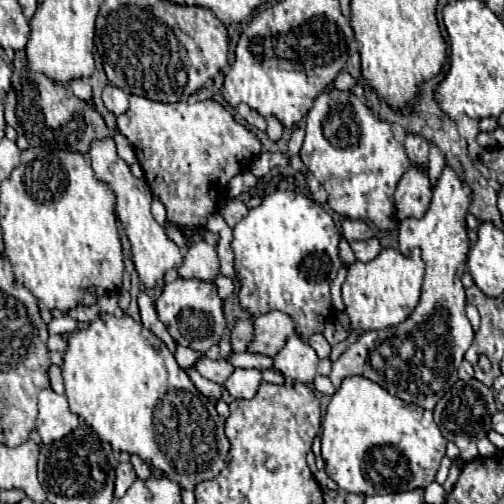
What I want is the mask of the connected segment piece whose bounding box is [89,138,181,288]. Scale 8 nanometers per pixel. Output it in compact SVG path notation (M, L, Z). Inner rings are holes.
M111 138L93 140L89 146L89 158L91 158L91 166L97 174L97 178L105 180L111 186L111 190L115 192L115 198L117 198L115 212L117 212L119 222L125 226L125 234L127 234L129 244L131 244L137 274L147 288L153 288L155 282L165 276L165 272L179 266L181 250L167 236L165 228L159 226L155 222L155 218L151 216L151 210L149 210L151 208L151 188L145 180L139 180L131 174L129 164L117 156L117 150L115 150L115 144Z

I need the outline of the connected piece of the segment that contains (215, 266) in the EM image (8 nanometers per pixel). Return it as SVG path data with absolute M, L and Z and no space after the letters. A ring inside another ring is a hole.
M193 240L183 252L183 262L177 268L179 278L195 278L201 282L213 282L219 274L219 258L213 246L205 240Z

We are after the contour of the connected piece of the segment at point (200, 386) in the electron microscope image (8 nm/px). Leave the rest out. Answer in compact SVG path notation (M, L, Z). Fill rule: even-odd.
M189 368L189 370L187 370L187 376L191 378L191 382L195 384L195 388L197 388L203 396L213 398L213 400L219 400L219 398L221 398L221 390L223 390L223 386L211 382L211 380L205 380L195 368Z

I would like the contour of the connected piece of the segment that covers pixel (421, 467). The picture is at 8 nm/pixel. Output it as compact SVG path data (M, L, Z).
M349 376L343 380L343 384L331 396L321 428L321 456L325 460L325 472L339 484L341 490L363 496L375 492L411 492L429 486L435 480L447 446L447 440L433 422L431 410L421 410L403 402L365 376Z

